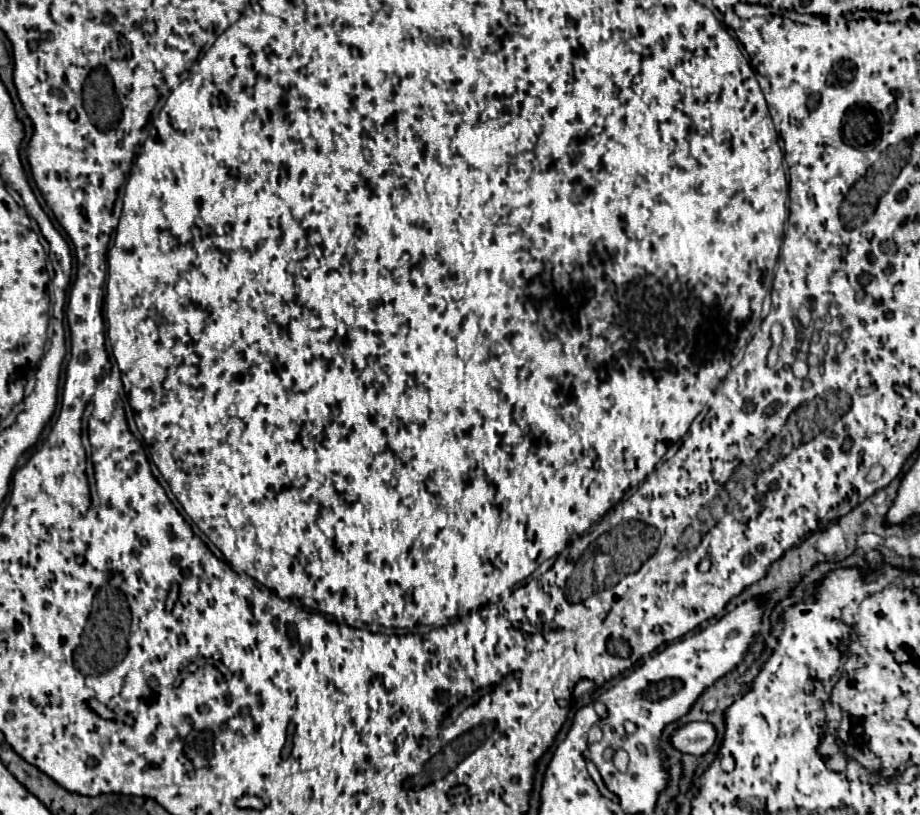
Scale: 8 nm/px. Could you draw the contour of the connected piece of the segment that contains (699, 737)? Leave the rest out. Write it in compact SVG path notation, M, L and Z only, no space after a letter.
M689 722L681 726L677 732L673 732L671 740L673 740L673 746L681 752L705 756L715 746L717 730L715 726L709 726L709 722Z

